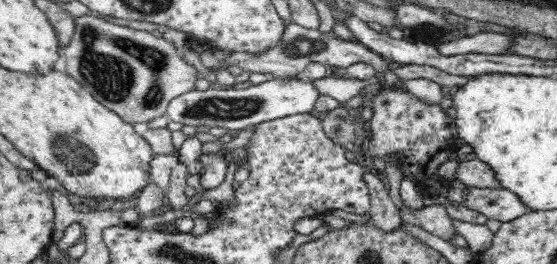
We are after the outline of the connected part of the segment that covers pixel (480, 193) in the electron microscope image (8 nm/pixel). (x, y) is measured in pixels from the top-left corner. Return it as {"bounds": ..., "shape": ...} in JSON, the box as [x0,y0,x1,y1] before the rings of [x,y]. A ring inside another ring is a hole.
{"bounds":[466,188,532,222],"shape":[[[470,188],[466,196],[466,207],[484,214],[491,220],[511,222],[532,209],[528,209],[520,197],[510,190],[490,188]]]}

